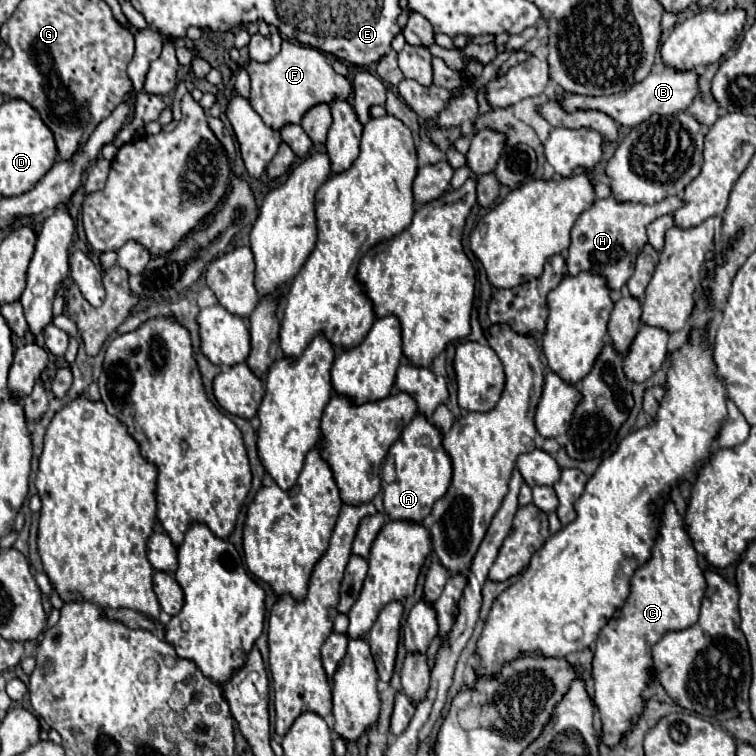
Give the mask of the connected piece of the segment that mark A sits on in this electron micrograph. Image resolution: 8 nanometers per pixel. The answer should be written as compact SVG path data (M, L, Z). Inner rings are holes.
M416 416L400 434L400 438L392 444L390 456L394 460L396 480L392 484L382 482L384 488L384 510L390 520L406 520L414 524L422 524L424 518L432 512L436 500L440 500L452 480L452 462L442 446L440 430L424 420L424 416ZM422 436L430 438L430 446L422 444Z

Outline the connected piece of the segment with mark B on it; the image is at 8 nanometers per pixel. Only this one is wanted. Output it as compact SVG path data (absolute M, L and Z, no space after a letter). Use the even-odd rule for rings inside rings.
M662 68L660 72L652 72L642 82L630 86L626 92L618 92L618 94L612 94L612 96L566 94L558 100L558 104L566 112L598 110L598 112L604 112L610 118L614 118L618 124L634 128L636 124L648 120L648 116L652 116L652 114L662 114L664 116L664 114L674 114L674 112L686 110L692 104L696 94L698 94L698 76L692 70L678 74L678 72L672 72L672 68Z

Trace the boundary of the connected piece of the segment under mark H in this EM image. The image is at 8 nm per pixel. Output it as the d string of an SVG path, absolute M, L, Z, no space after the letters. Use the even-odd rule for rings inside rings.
M612 196L604 200L596 200L588 210L580 214L572 228L572 242L566 252L566 274L576 276L580 272L594 272L606 278L606 286L612 292L618 292L628 278L632 276L632 264L640 252L640 248L648 242L646 226L664 216L676 212L684 202L678 196L670 196L658 204L620 204Z

